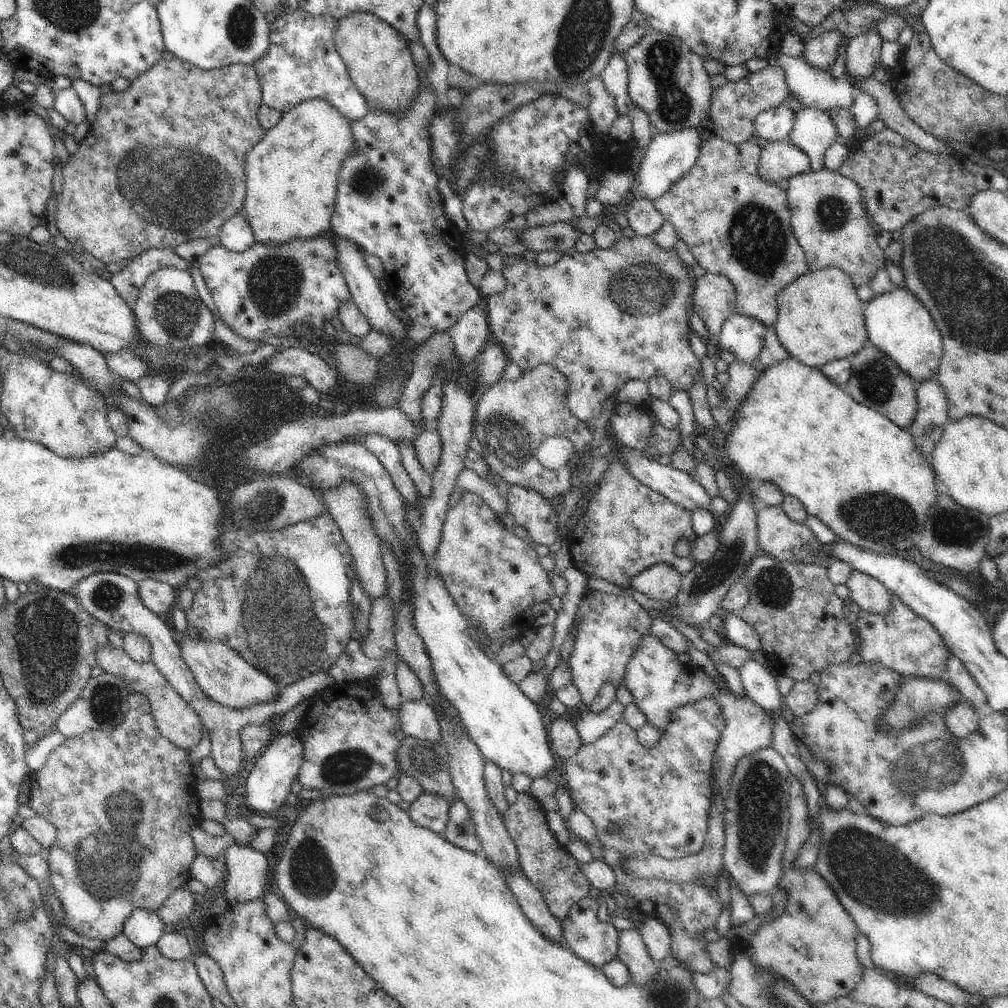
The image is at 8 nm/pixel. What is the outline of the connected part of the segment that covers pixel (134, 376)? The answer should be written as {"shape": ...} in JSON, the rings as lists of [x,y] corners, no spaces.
{"shape":[[[122,349],[105,358],[108,368],[113,371],[120,380],[128,380],[132,384],[139,385],[148,373],[148,365],[145,359],[137,356],[133,349]]]}

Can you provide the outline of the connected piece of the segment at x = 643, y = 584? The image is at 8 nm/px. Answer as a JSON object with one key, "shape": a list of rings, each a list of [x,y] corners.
{"shape":[[[660,563],[641,572],[632,581],[632,588],[652,600],[672,600],[680,590],[682,574],[669,564]]]}

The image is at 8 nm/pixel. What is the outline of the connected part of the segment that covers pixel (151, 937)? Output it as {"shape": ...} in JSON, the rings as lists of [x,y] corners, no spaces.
{"shape":[[[136,909],[124,921],[123,932],[138,948],[144,950],[155,945],[166,932],[159,916],[146,909]]]}

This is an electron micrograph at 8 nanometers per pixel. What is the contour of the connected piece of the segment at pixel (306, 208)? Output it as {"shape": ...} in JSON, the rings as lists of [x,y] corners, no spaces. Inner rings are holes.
{"shape":[[[308,99],[298,103],[280,119],[274,128],[248,152],[245,158],[246,198],[242,212],[249,216],[256,243],[277,247],[300,237],[311,239],[328,232],[335,209],[338,173],[342,163],[356,151],[353,121],[324,99]]]}

